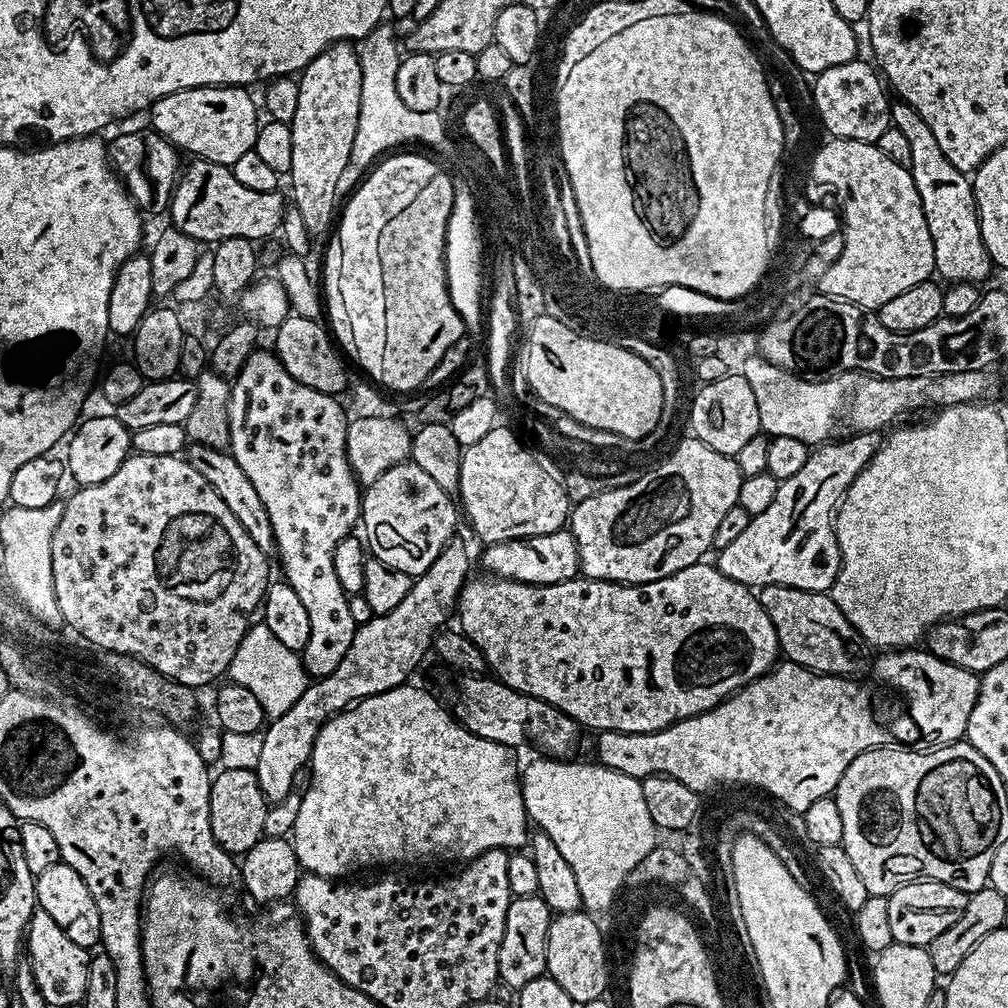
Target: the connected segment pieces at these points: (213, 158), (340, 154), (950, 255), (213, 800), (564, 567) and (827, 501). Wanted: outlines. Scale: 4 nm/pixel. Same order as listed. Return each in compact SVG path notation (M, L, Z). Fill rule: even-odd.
M207 84L166 94L152 103L151 131L166 138L181 153L193 152L193 157L230 166L256 147L258 104L248 92L247 87L234 84Z
M351 43L331 44L314 62L305 66L299 73L298 83L298 110L294 110L292 119L292 133L294 146L290 161L290 170L287 179L292 179L291 203L302 214L306 230L312 238L318 238L328 227L333 227L337 219L336 191L340 188L340 179L344 171L349 171L354 150L354 134L358 134L358 114L362 106L362 66L360 65L359 51Z
M892 104L891 127L902 130L902 135L910 145L908 171L914 178L914 186L922 202L922 214L926 214L930 242L934 242L935 275L941 281L948 280L949 285L979 285L980 280L994 272L994 265L982 242L980 216L976 213L976 196L972 192L971 179L962 170L958 170L958 166L954 166L954 162L946 158L946 154L942 154L942 146L938 146L934 130L926 126L926 118L922 118L922 114L918 114L918 110L914 110L909 104Z
M221 767L218 772L212 776L210 786L210 830L214 830L214 838L222 850L240 858L264 839L270 803L259 788L253 770L228 770Z
M568 530L530 536L527 540L507 540L489 544L483 551L480 564L488 571L485 573L501 580L517 580L523 584L561 584L577 579L580 567L578 546Z
M867 432L821 444L809 451L802 470L798 470L794 478L780 481L778 494L774 494L774 502L770 502L770 507L762 510L762 514L751 517L746 530L742 530L742 534L738 534L738 538L734 538L730 546L719 549L717 556L720 557L715 557L714 560L716 567L722 574L726 574L726 578L734 578L734 582L745 584L753 590L777 584L798 590L828 592L833 582L838 580L840 569L840 547L836 541L838 528L834 523L836 509L840 507L840 501L847 497L854 478L863 473L864 467L871 462L881 443L881 437L877 433Z

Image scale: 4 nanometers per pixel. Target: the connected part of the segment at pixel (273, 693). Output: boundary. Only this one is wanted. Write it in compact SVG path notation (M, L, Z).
M262 622L253 623L249 627L228 667L227 675L231 683L246 686L246 690L250 690L250 694L262 702L262 710L268 718L285 714L301 698L310 683L301 653L282 646L282 642L278 642L278 638L274 638L274 634L270 634Z

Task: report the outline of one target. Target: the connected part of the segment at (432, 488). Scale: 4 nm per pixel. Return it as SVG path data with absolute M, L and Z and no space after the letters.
M405 462L386 470L382 478L362 492L360 518L367 551L394 570L402 570L413 578L420 576L457 535L458 508L452 500L450 493L442 490L422 466Z

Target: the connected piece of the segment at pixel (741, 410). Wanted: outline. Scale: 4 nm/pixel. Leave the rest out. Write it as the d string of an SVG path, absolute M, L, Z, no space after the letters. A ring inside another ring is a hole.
M730 372L720 380L701 385L690 408L690 424L693 437L710 446L716 453L735 457L751 438L761 433L761 419L758 417L758 402L754 390L743 373Z

